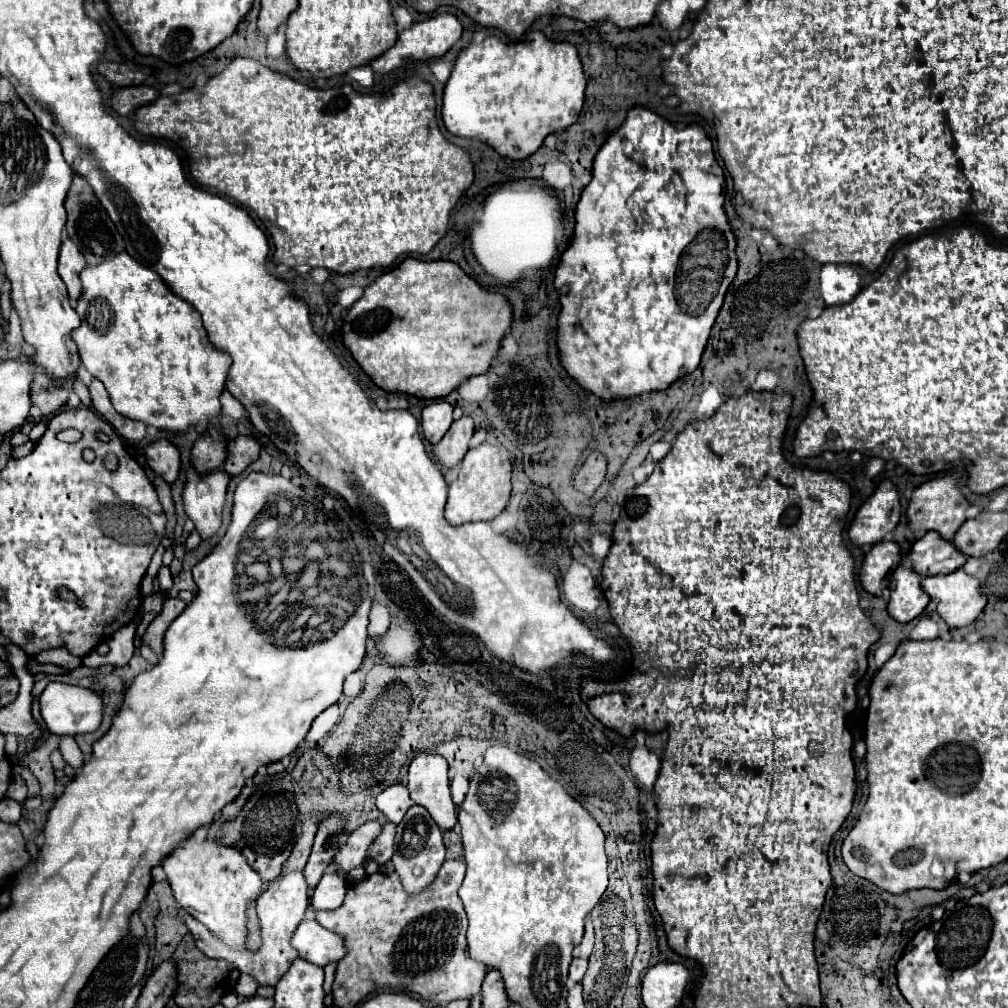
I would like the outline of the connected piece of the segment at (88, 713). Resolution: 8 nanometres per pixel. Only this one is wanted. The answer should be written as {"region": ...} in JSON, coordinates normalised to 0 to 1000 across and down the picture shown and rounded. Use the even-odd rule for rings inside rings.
{"region":[[[54,676],[54,678],[48,678],[48,682],[40,689],[40,709],[52,727],[73,731],[79,727],[91,727],[99,721],[101,709],[103,709],[103,697],[101,697],[101,691],[87,682]]]}

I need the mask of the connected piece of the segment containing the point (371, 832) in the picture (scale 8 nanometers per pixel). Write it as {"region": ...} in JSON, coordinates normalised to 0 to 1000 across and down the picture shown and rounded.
{"region":[[[365,814],[365,816],[357,818],[353,824],[347,826],[345,834],[337,840],[335,848],[331,850],[331,856],[341,866],[345,866],[351,860],[357,860],[359,854],[363,852],[363,846],[367,842],[367,838],[373,834],[377,824],[379,824],[377,814]]]}

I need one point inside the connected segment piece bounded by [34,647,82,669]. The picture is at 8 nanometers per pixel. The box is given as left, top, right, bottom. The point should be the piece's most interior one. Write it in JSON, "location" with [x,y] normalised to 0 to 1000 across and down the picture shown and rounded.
{"location":[60,651]}

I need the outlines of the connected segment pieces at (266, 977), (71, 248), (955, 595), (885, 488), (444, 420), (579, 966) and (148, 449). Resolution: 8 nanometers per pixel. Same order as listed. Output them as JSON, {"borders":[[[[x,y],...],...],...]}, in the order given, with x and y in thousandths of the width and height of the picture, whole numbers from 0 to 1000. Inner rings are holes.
{"borders":[[[[284,864],[276,872],[268,874],[266,882],[256,890],[254,900],[256,900],[256,912],[260,922],[260,939],[256,945],[248,945],[244,941],[220,939],[220,936],[216,936],[216,932],[212,932],[212,928],[208,928],[208,924],[192,910],[188,910],[185,904],[179,904],[179,910],[202,947],[206,949],[210,947],[212,951],[224,951],[240,965],[250,967],[257,977],[273,979],[278,969],[286,963],[288,955],[296,949],[296,945],[292,945],[288,939],[288,928],[292,926],[292,920],[296,920],[296,916],[302,912],[302,904],[306,900],[306,876],[302,864]]],[[[63,235],[62,243],[60,243],[60,251],[58,251],[58,271],[67,285],[67,293],[69,293],[71,301],[77,297],[77,293],[81,289],[81,281],[79,281],[77,273],[83,265],[85,265],[85,259],[83,259],[81,251],[67,235]]],[[[948,564],[940,570],[915,572],[915,582],[925,594],[931,594],[929,604],[942,622],[962,620],[978,602],[974,578],[956,564]]],[[[883,475],[873,477],[865,493],[851,505],[845,521],[843,535],[849,541],[867,541],[879,535],[893,517],[893,491]]],[[[433,398],[433,400],[427,400],[425,404],[421,404],[419,408],[419,428],[421,428],[421,434],[433,441],[440,430],[446,426],[448,422],[448,402],[442,400],[442,398]]],[[[567,951],[563,965],[564,976],[575,975],[575,971],[577,971],[579,965],[581,965],[581,959],[583,959],[583,953],[581,953],[581,951]]],[[[155,436],[143,443],[143,453],[149,465],[155,471],[161,471],[163,477],[173,479],[179,469],[179,449],[175,441],[167,436]]]]}

